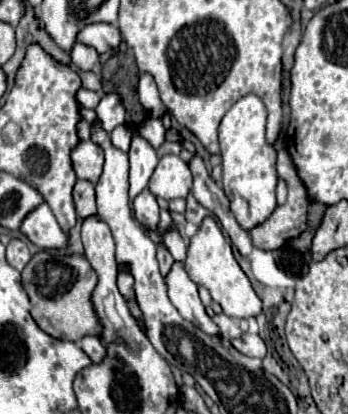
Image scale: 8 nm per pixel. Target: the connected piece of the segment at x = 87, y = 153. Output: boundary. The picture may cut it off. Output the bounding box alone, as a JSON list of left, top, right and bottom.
[71,141,103,183]

